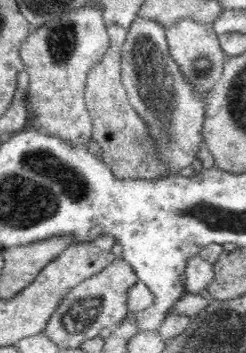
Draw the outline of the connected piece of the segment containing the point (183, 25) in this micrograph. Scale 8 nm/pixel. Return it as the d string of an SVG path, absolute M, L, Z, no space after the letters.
M190 18L179 20L175 26L166 29L166 39L171 58L179 65L183 78L194 86L195 92L206 94L221 80L226 56L211 23L199 24Z

